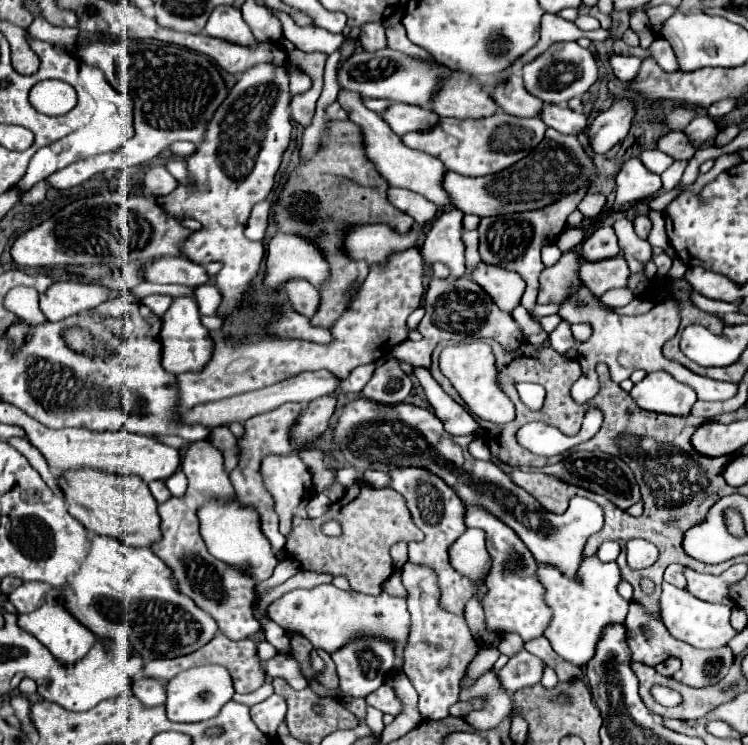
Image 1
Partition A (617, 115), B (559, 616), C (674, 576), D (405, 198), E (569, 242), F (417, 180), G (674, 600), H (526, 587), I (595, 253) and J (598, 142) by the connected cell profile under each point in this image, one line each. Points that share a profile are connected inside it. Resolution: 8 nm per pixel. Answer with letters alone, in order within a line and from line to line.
A J
B
C
D
E
F
G
H
I

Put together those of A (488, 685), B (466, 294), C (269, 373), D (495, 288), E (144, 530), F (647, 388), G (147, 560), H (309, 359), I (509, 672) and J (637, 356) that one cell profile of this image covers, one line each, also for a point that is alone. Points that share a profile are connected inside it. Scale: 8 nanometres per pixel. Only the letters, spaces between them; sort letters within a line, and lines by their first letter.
A
B
C H
D
E
F
G
I
J

